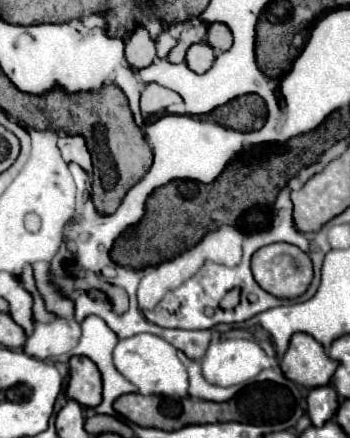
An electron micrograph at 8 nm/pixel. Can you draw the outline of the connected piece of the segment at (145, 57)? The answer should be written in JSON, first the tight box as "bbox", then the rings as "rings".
{"bbox":[125,28,155,70],"rings":[[[137,28],[125,42],[125,58],[133,70],[147,68],[155,60],[155,42],[145,28]]]}

